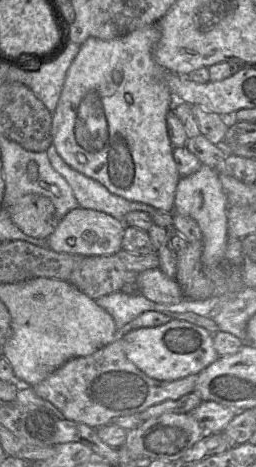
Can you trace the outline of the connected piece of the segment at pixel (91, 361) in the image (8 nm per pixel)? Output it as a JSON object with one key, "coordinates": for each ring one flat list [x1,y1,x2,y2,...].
{"coordinates":[[122,336,91,355,70,359,40,383,32,386,41,398,54,404,68,420,94,429,119,416,141,413,168,400,194,391,198,374,174,381,158,381,140,371,125,355]]}

